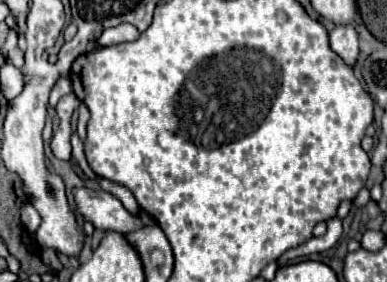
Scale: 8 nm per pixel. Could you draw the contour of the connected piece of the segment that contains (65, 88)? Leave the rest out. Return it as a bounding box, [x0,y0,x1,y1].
[48,77,73,109]

